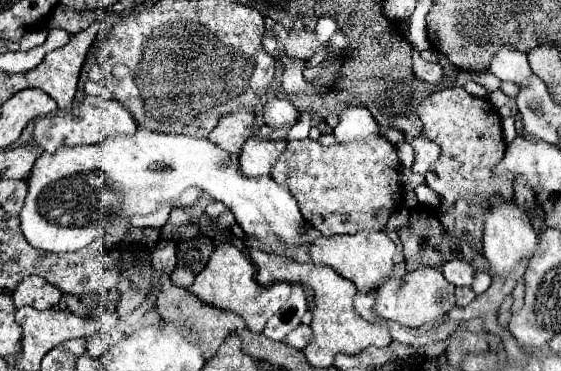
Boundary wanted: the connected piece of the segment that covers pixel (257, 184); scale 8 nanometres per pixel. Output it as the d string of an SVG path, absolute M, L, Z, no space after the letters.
M138 129L132 137L118 135L110 137L98 145L80 145L80 147L60 147L54 153L38 155L30 175L28 175L28 195L24 209L20 213L22 231L26 241L42 251L78 251L86 247L86 227L94 227L94 235L102 235L106 223L112 215L132 217L132 215L146 215L160 205L174 201L184 189L198 185L212 199L220 199L236 217L240 227L246 231L248 237L262 241L264 251L278 253L282 257L290 257L288 251L302 247L304 237L304 219L296 205L296 199L290 191L278 185L272 177L244 177L238 171L238 157L230 157L224 149L218 149L208 139L196 139L188 135L166 135L154 133L146 129Z

